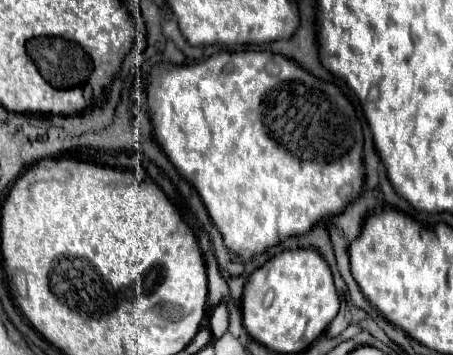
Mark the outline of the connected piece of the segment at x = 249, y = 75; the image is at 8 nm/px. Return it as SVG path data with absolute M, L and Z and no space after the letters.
M221 50L217 56L211 56L205 61L185 66L185 64L157 64L149 72L147 80L147 112L153 126L153 136L165 156L173 162L173 166L179 170L179 174L195 186L199 192L213 224L221 232L225 244L229 250L239 254L241 258L249 260L259 252L265 252L267 248L283 242L289 236L305 234L309 232L321 218L333 216L345 210L349 202L353 202L363 188L363 132L361 124L357 120L355 108L349 104L349 100L337 90L335 84L327 84L323 80L317 80L313 74L305 72L297 62L289 60L281 54L273 54L268 51L230 51Z

